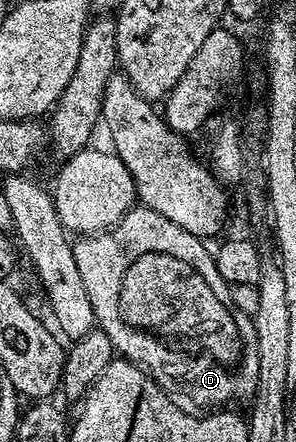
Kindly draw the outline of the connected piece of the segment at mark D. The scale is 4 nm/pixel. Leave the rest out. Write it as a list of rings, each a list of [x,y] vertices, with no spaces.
[[[107,231],[100,232],[98,236],[83,235],[74,242],[74,253],[76,257],[77,270],[81,273],[81,279],[84,280],[85,291],[92,303],[92,309],[95,312],[95,320],[98,328],[103,330],[105,335],[113,343],[116,354],[120,358],[126,359],[144,370],[147,376],[152,377],[163,389],[172,394],[180,393],[187,401],[192,401],[195,405],[207,405],[203,407],[227,407],[230,401],[246,401],[251,403],[255,400],[255,393],[258,391],[259,381],[259,357],[258,357],[258,339],[254,324],[240,319],[229,308],[228,302],[223,301],[215,294],[214,284],[211,281],[201,279],[189,263],[177,259],[168,253],[145,253],[140,252],[141,265],[155,263],[159,267],[159,279],[157,281],[157,293],[145,293],[145,297],[157,297],[161,299],[161,293],[177,291],[177,297],[181,297],[181,307],[179,303],[173,303],[175,307],[169,307],[173,313],[183,311],[185,305],[201,305],[201,309],[211,309],[211,323],[217,327],[213,335],[217,335],[211,341],[199,341],[203,357],[207,359],[187,359],[185,353],[181,353],[175,347],[175,359],[171,353],[171,347],[165,347],[163,343],[155,341],[141,341],[135,333],[123,329],[119,317],[117,317],[117,307],[121,307],[121,275],[125,268],[124,258],[111,257],[108,261],[103,261],[106,255],[106,245],[110,243],[112,234]]]

